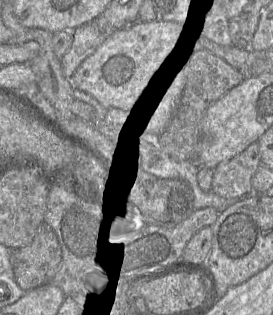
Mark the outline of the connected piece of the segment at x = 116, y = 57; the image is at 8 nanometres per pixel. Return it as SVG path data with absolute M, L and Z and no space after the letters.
M160 18L150 22L137 21L106 38L88 56L70 78L73 86L92 95L105 108L129 108L153 86L174 71L185 59L205 42L205 32L199 23L178 23Z

